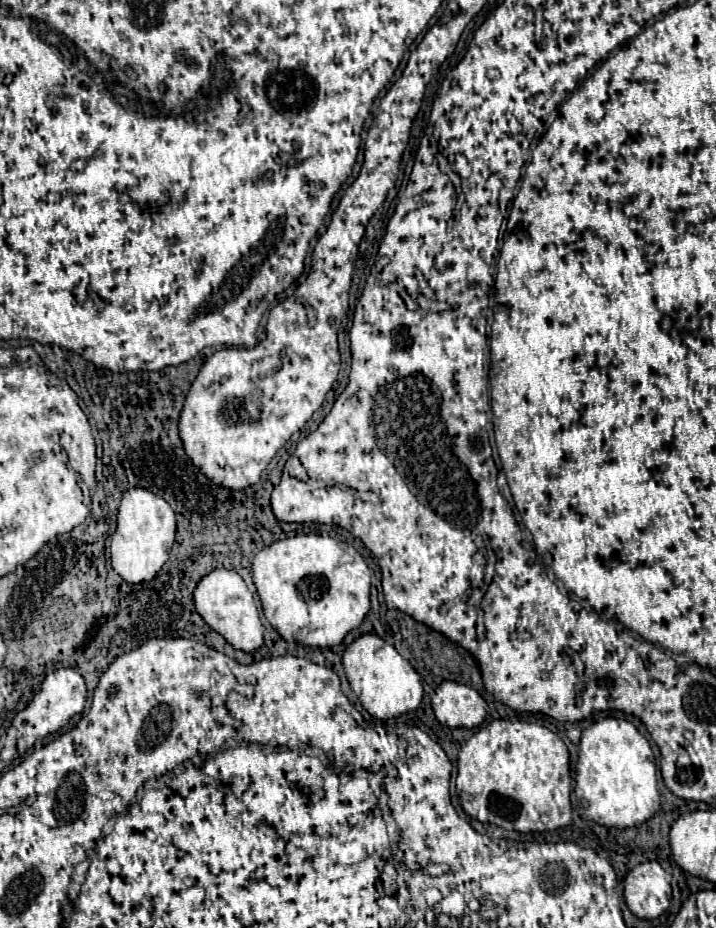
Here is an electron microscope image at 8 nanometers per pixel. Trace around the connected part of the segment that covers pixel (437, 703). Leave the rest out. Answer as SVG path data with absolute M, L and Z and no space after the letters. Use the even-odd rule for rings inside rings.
M444 681L436 689L432 707L436 719L450 729L479 727L488 714L486 701L476 693L476 689L454 681Z

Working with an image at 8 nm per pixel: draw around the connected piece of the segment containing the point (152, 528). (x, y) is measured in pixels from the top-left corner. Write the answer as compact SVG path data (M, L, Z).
M144 487L124 491L118 507L118 529L110 539L112 569L128 583L142 583L154 579L170 557L176 537L176 513L170 505Z

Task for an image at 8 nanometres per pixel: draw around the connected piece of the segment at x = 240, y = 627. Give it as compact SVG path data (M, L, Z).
M214 569L208 575L204 575L194 589L194 605L200 617L210 625L210 629L220 633L234 649L248 653L262 645L264 625L258 617L258 609L252 593L248 591L244 579L236 571Z

